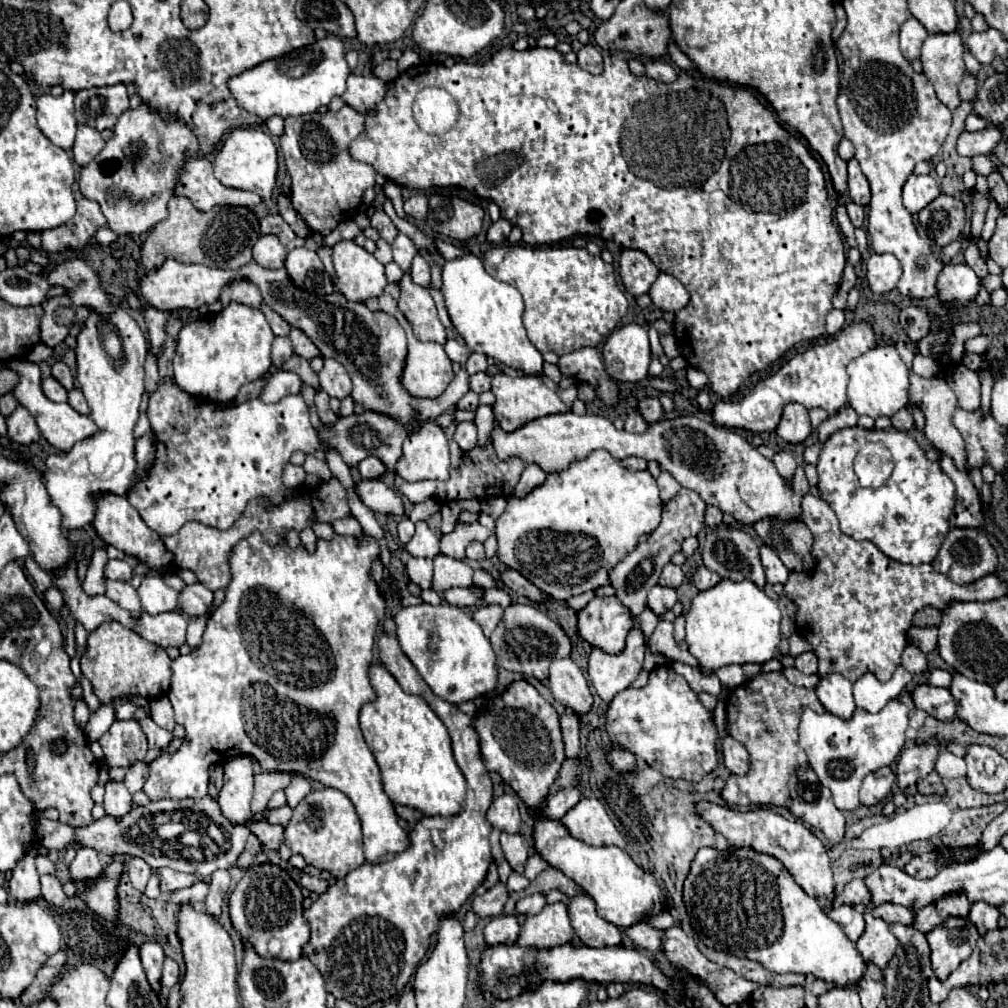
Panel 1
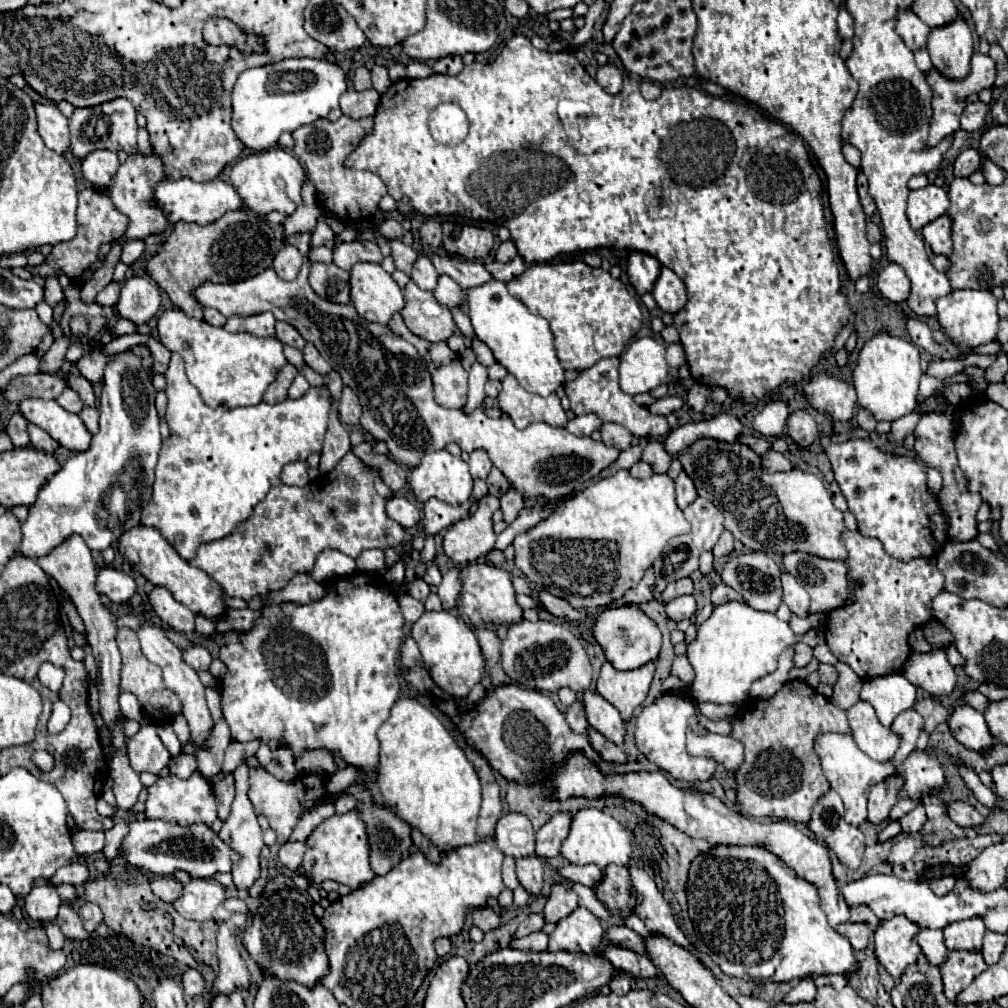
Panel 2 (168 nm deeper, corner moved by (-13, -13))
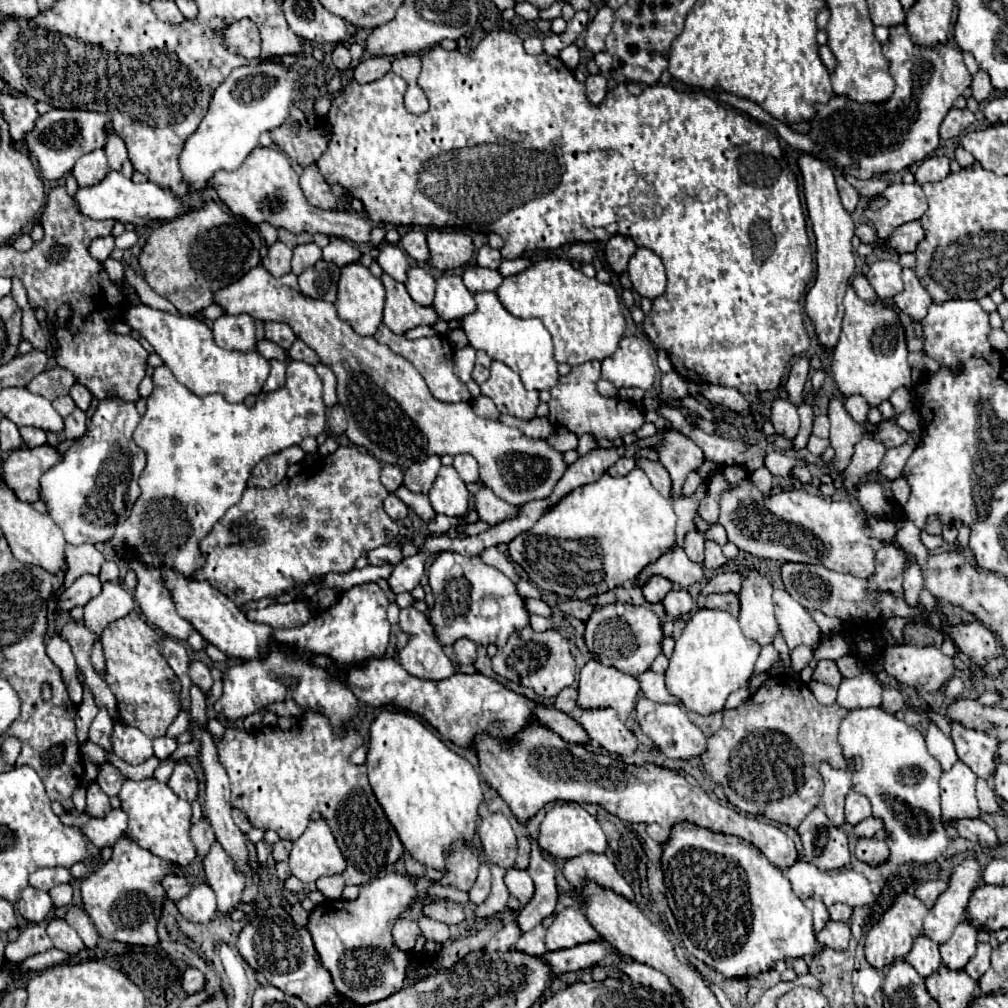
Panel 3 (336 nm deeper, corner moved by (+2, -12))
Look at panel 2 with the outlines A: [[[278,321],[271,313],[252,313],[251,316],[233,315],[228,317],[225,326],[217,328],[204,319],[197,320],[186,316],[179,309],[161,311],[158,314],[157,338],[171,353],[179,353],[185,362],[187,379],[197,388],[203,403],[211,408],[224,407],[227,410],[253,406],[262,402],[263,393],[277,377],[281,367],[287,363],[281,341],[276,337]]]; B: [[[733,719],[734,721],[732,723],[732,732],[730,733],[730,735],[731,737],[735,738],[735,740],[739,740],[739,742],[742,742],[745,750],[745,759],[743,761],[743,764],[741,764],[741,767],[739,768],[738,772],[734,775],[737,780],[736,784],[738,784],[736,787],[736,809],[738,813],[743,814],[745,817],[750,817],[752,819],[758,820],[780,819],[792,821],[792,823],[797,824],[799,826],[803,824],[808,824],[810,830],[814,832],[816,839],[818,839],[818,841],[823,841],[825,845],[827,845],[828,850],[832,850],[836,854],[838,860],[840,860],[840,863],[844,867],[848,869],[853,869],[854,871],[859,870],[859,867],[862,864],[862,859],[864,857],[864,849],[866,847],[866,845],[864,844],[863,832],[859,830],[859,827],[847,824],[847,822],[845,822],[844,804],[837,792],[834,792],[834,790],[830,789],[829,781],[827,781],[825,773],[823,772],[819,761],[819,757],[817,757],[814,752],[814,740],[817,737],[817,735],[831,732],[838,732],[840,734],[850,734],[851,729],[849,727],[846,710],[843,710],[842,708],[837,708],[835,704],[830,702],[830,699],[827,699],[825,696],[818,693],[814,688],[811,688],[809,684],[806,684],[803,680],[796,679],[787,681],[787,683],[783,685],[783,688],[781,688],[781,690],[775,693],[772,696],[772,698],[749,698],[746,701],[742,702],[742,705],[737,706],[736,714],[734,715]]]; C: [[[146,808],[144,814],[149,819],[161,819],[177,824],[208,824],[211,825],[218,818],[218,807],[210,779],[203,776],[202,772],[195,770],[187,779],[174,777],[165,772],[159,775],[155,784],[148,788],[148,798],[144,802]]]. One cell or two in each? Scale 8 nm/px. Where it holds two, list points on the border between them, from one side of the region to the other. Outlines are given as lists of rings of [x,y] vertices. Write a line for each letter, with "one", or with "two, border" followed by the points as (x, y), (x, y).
A: two, border (223, 328), (228, 331), (248, 331), (255, 335), (275, 336)
B: two, border (830, 789), (813, 804), (808, 823)
C: one

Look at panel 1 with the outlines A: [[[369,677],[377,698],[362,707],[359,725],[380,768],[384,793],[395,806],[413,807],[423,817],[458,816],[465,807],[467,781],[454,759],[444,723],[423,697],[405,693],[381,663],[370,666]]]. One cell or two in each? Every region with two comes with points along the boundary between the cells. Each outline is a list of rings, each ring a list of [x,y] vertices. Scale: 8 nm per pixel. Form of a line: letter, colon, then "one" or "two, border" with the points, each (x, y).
A: one

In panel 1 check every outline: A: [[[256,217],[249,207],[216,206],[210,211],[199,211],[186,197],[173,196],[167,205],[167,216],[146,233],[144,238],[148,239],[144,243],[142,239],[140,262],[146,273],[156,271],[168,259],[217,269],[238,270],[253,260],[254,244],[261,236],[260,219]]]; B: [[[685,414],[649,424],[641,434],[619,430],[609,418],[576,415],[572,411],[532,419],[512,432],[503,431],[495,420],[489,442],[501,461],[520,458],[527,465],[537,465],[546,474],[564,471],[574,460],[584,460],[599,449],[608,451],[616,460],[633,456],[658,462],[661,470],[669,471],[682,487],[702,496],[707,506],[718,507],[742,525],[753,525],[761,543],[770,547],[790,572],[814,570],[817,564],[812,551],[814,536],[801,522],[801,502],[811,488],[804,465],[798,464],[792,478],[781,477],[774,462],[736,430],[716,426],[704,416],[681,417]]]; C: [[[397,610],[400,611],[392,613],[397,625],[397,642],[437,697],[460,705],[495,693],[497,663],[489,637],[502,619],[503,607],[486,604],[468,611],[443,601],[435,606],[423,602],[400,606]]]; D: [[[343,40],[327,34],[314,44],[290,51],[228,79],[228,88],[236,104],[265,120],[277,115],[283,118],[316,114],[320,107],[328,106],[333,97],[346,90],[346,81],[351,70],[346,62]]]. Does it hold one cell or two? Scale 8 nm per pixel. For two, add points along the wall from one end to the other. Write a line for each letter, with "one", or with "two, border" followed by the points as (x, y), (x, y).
A: one
B: two, border (800, 522), (793, 519), (783, 521), (776, 518), (767, 518), (758, 520), (753, 526)
C: two, border (470, 611), (471, 618), (488, 638)
D: one

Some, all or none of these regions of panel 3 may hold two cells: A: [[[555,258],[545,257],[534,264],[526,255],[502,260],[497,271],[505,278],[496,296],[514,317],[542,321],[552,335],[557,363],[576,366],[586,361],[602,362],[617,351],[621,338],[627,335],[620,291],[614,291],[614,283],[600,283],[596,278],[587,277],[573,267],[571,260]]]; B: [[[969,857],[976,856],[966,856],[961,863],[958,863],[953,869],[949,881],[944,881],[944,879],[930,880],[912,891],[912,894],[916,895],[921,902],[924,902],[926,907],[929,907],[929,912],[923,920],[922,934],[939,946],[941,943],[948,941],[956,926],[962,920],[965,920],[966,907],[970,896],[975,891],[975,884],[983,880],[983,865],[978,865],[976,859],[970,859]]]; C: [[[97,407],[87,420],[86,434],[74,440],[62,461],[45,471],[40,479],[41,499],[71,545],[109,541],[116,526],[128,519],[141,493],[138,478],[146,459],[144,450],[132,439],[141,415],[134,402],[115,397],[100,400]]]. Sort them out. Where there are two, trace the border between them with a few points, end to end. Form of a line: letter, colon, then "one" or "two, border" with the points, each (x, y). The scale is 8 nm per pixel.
A: two, border (532, 263), (524, 270), (505, 277)
B: two, border (949, 881), (946, 889), (929, 908)
C: one

